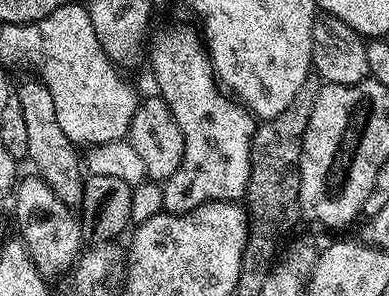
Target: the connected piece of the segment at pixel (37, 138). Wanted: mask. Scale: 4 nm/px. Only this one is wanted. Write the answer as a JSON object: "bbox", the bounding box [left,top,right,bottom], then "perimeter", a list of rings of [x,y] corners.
{"bbox":[17,77,86,208],"perimeter":[[[32,77],[17,86],[18,101],[22,104],[22,117],[26,120],[26,156],[27,162],[32,162],[35,174],[44,179],[67,207],[79,208],[84,196],[84,181],[86,170],[80,164],[82,151],[77,144],[66,137],[62,125],[58,125],[58,112],[54,109],[54,97],[50,97],[50,89],[39,78]]]}

